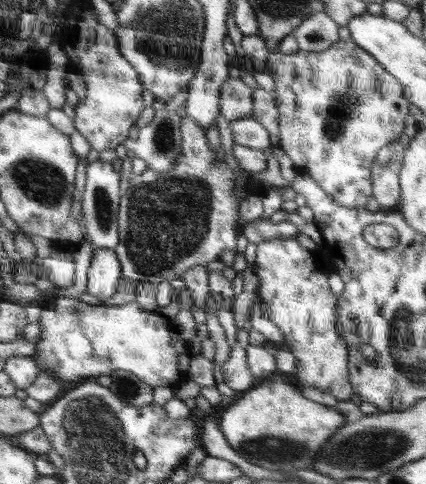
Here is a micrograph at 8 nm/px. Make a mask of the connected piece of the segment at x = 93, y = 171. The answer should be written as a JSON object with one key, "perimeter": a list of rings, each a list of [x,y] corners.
{"perimeter":[[[100,160],[90,162],[86,171],[86,184],[81,196],[83,232],[93,245],[100,248],[114,249],[119,246],[119,226],[117,216],[122,192],[119,191],[119,173],[109,162]]]}

